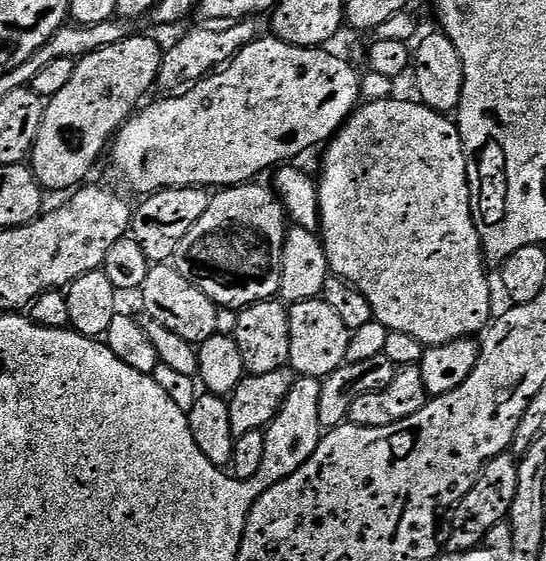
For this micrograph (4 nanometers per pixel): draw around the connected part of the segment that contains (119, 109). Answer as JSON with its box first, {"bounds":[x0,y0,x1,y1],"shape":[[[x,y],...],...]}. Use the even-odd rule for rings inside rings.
{"bounds":[32,35,163,192],"shape":[[[133,35],[120,40],[116,45],[93,51],[91,55],[83,55],[76,62],[72,81],[68,81],[68,85],[64,85],[64,89],[60,89],[60,93],[53,95],[47,102],[44,121],[32,152],[32,170],[47,192],[69,192],[81,188],[89,180],[86,178],[97,165],[102,150],[111,146],[114,136],[126,124],[126,120],[139,110],[143,102],[141,99],[149,93],[150,86],[153,88],[157,84],[162,68],[163,44],[158,44],[146,35]]]}

